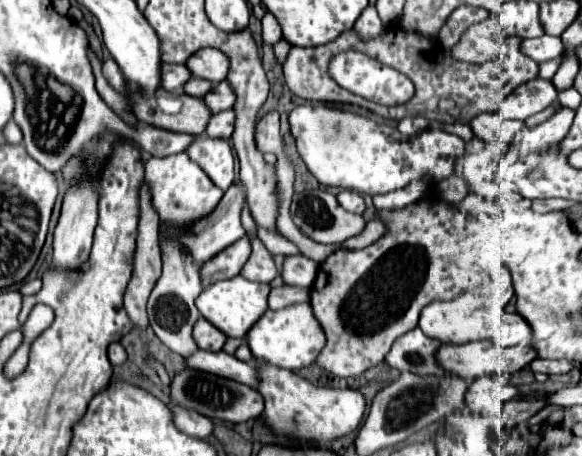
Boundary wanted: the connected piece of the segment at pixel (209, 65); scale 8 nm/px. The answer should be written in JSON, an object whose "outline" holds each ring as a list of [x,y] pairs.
{"outline":[[[202,49],[196,51],[188,61],[186,67],[190,67],[190,73],[200,79],[210,79],[210,83],[220,83],[228,75],[230,61],[226,55],[218,49]]]}

